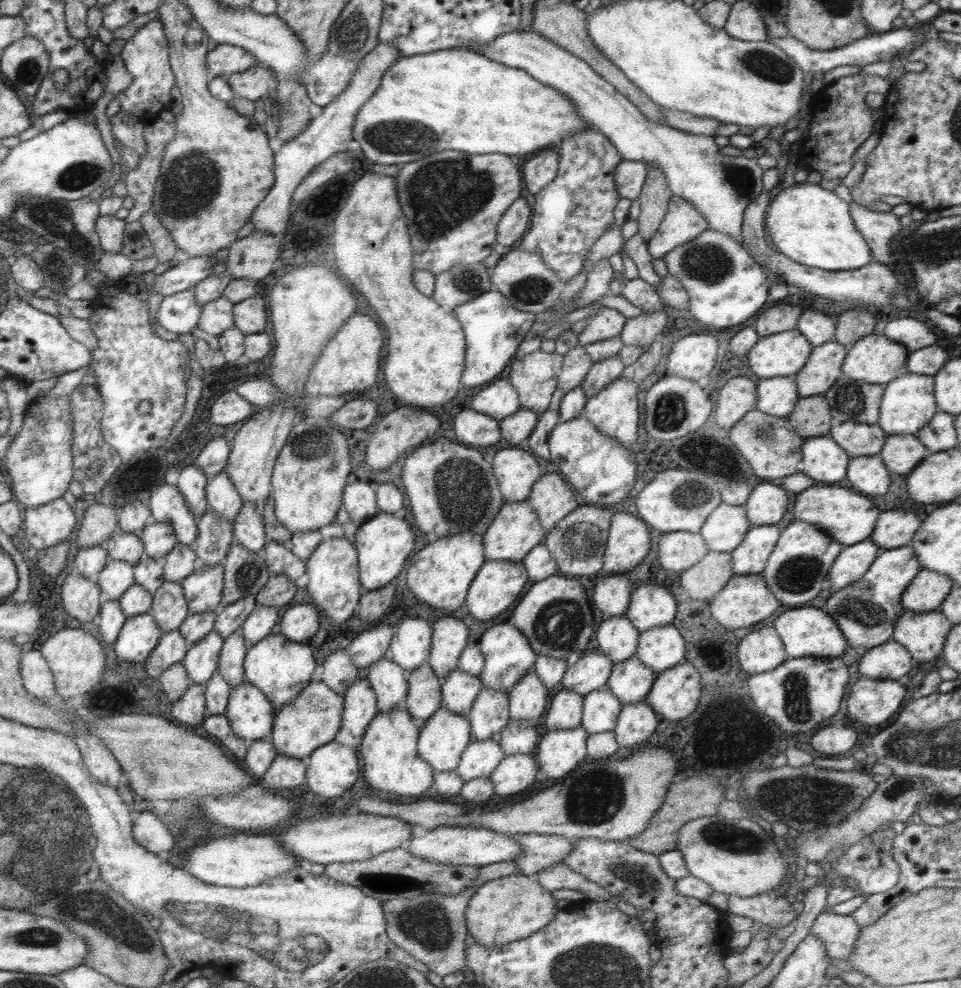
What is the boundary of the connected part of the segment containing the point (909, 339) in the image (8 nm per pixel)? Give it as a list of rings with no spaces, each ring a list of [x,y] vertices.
[[[914,318],[890,320],[883,333],[890,340],[902,344],[908,352],[914,352],[914,350],[920,350],[920,348],[936,343],[936,332],[927,325],[926,320],[924,322],[914,320]]]

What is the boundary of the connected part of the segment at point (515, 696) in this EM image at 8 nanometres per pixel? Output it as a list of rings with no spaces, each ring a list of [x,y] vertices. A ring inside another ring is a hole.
[[[532,669],[527,675],[521,676],[522,680],[514,684],[509,697],[509,718],[524,720],[536,726],[540,717],[546,712],[549,690],[542,684],[540,677]]]

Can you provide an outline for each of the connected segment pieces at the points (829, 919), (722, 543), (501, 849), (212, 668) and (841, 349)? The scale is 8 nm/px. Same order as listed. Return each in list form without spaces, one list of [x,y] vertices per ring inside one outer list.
[[[829,908],[817,916],[809,934],[822,941],[829,958],[846,960],[854,950],[860,929],[852,914],[836,914]]]
[[[722,502],[704,521],[700,534],[703,536],[710,551],[731,553],[745,539],[746,533],[750,530],[751,526],[752,524],[747,517],[747,506],[745,504],[734,506],[733,504]]]
[[[438,826],[422,838],[412,838],[406,845],[407,851],[416,858],[443,864],[465,864],[466,866],[486,866],[498,861],[513,861],[521,855],[521,847],[510,835],[496,833],[491,829],[472,826]]]
[[[212,629],[202,640],[189,645],[183,665],[194,684],[204,686],[217,671],[224,641],[225,638]]]
[[[837,341],[814,347],[802,370],[793,379],[802,397],[824,395],[843,375],[843,362],[849,348]]]

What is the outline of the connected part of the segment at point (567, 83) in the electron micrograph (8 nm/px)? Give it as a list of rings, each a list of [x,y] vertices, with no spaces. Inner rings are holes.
[[[518,28],[498,36],[497,39],[487,45],[472,43],[466,47],[483,54],[486,58],[494,60],[494,62],[526,71],[536,80],[562,91],[563,95],[566,95],[568,99],[574,102],[578,114],[592,129],[600,131],[608,137],[608,140],[614,144],[624,160],[657,164],[657,167],[664,171],[667,183],[674,195],[681,196],[681,199],[688,200],[690,204],[694,205],[694,208],[700,212],[700,216],[706,218],[709,228],[726,234],[728,238],[736,240],[742,248],[746,248],[744,246],[744,237],[742,237],[744,212],[746,212],[750,202],[754,202],[756,197],[763,191],[762,174],[765,170],[758,165],[757,157],[746,158],[743,155],[732,157],[722,154],[720,153],[720,147],[714,143],[715,136],[690,134],[668,124],[656,124],[652,120],[648,120],[629,98],[618,92],[613,84],[600,76],[584,59],[574,56],[565,48],[554,44],[548,37],[542,36],[542,34],[532,29],[523,31]]]

